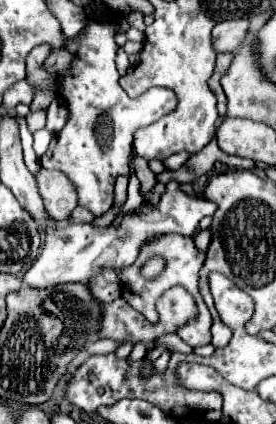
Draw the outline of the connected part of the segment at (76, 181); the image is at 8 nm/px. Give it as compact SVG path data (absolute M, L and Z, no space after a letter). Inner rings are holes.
M116 18L110 22L90 22L78 42L78 52L70 68L58 78L60 98L66 100L70 120L54 134L48 152L40 158L42 168L64 172L78 192L78 206L88 208L94 216L102 216L114 202L116 176L130 178L132 136L140 126L148 126L162 116L174 112L178 98L172 90L153 87L132 99L118 84L116 58Z

